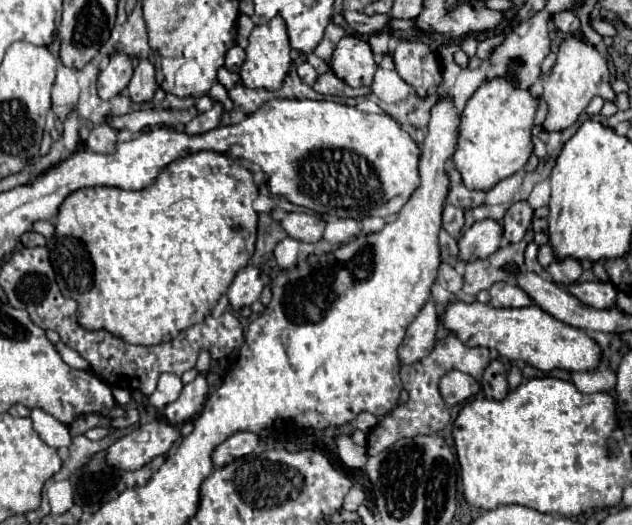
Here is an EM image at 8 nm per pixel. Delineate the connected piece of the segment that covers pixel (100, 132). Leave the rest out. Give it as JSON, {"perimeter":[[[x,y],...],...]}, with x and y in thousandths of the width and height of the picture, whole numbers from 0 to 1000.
{"perimeter":[[[171,234],[149,238],[142,246],[142,261],[136,265],[136,284],[149,291],[180,291],[180,276],[184,276],[184,250]]]}

